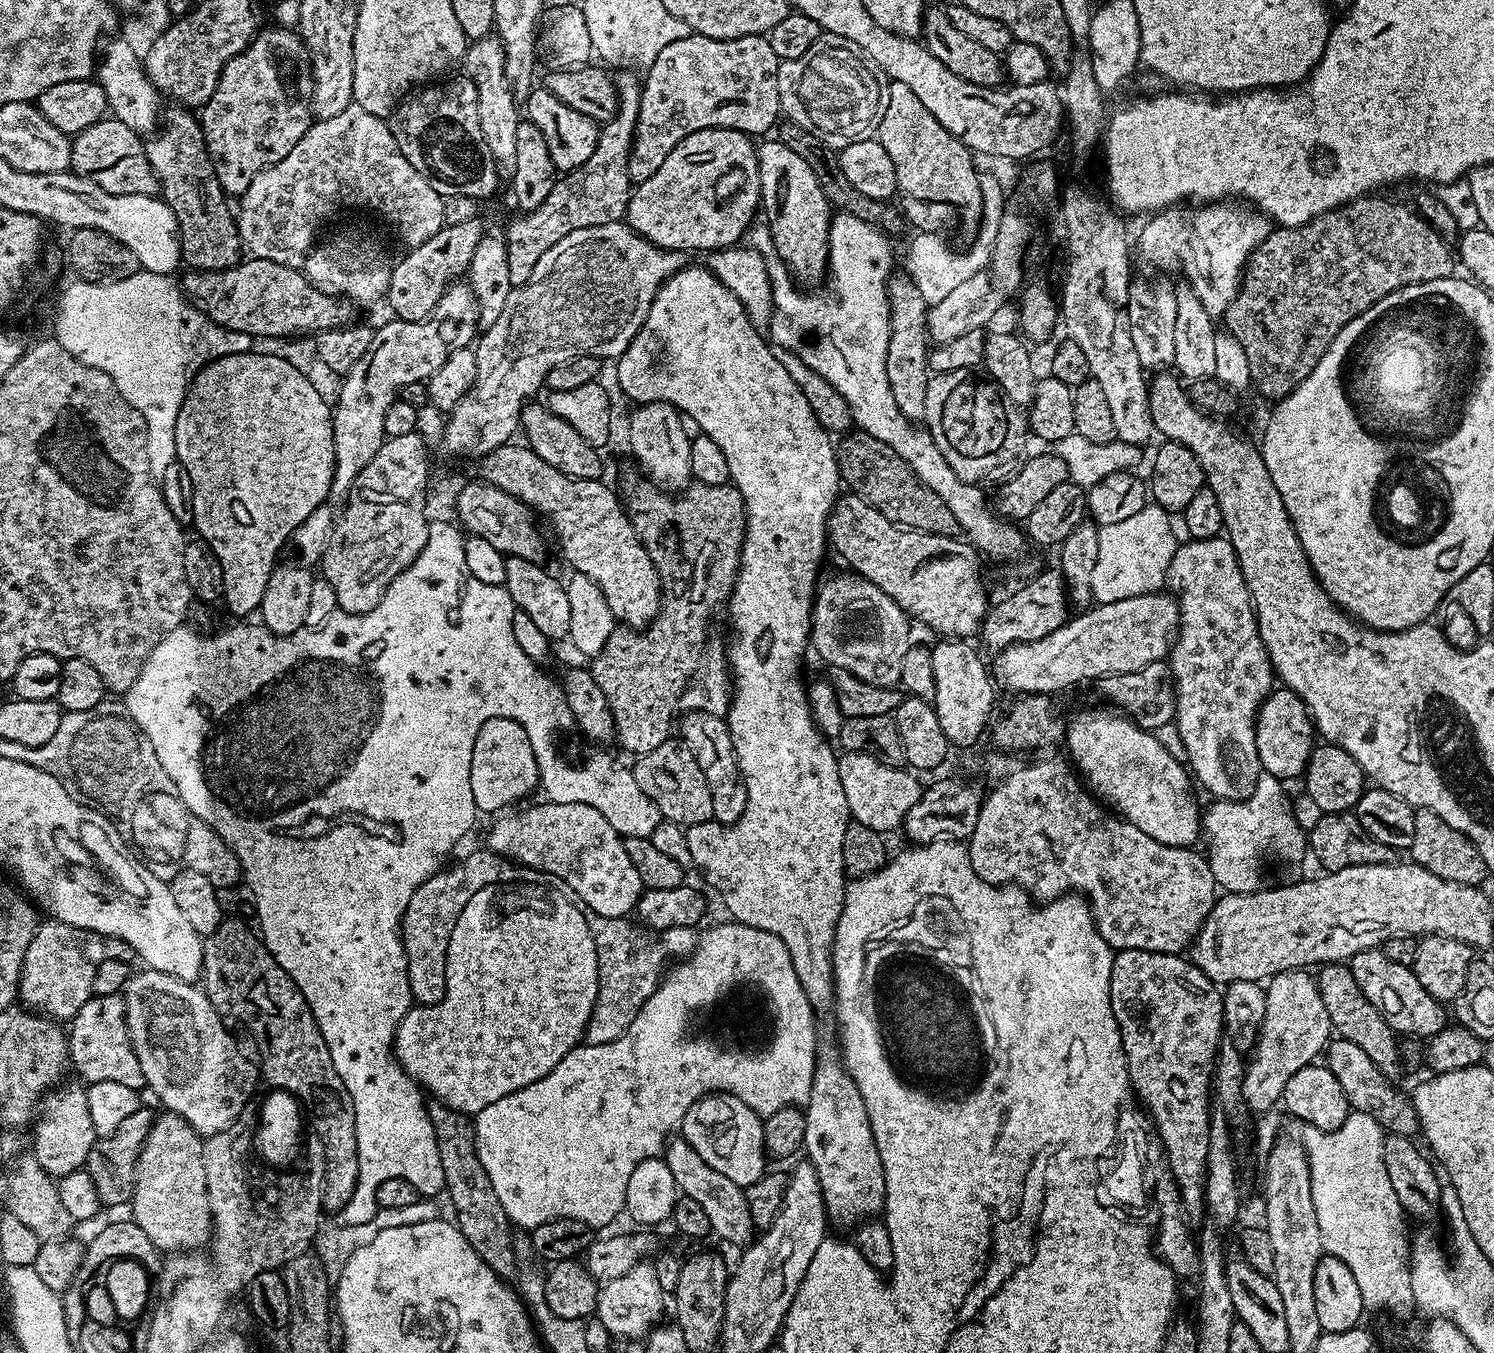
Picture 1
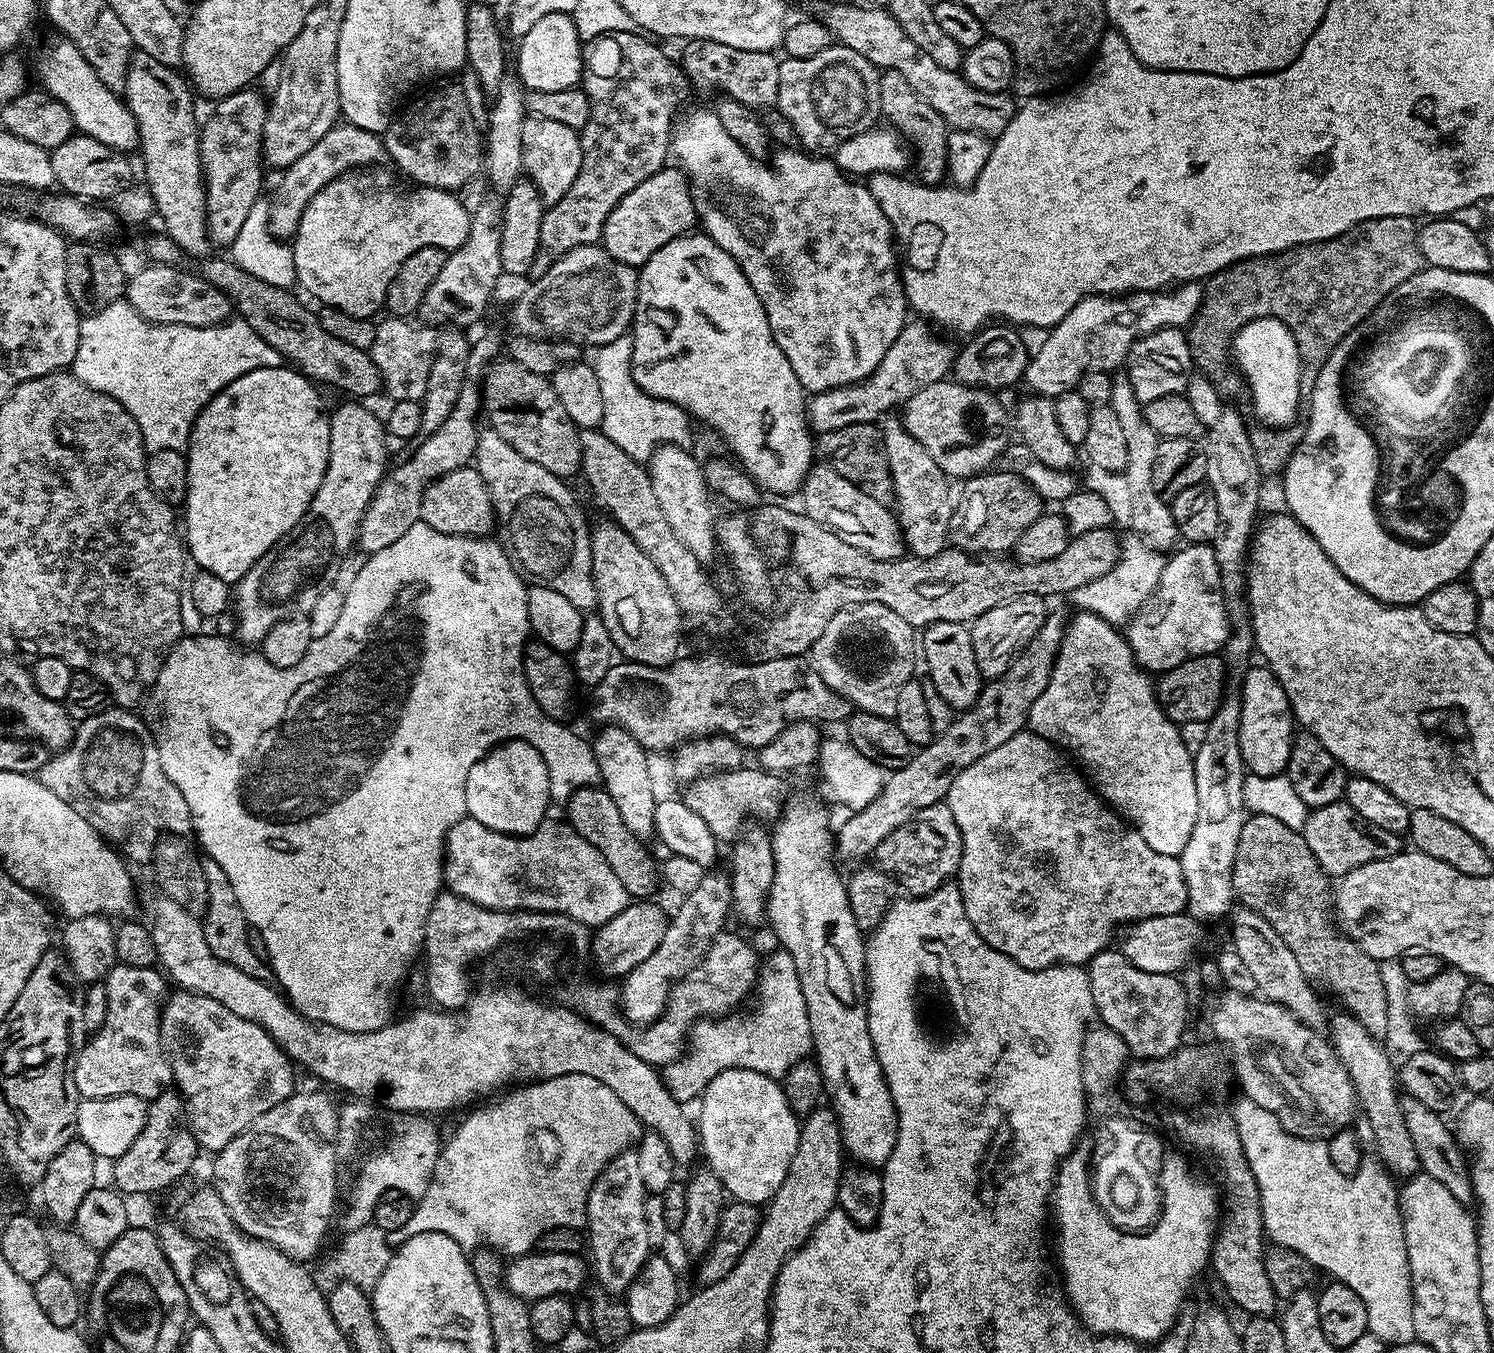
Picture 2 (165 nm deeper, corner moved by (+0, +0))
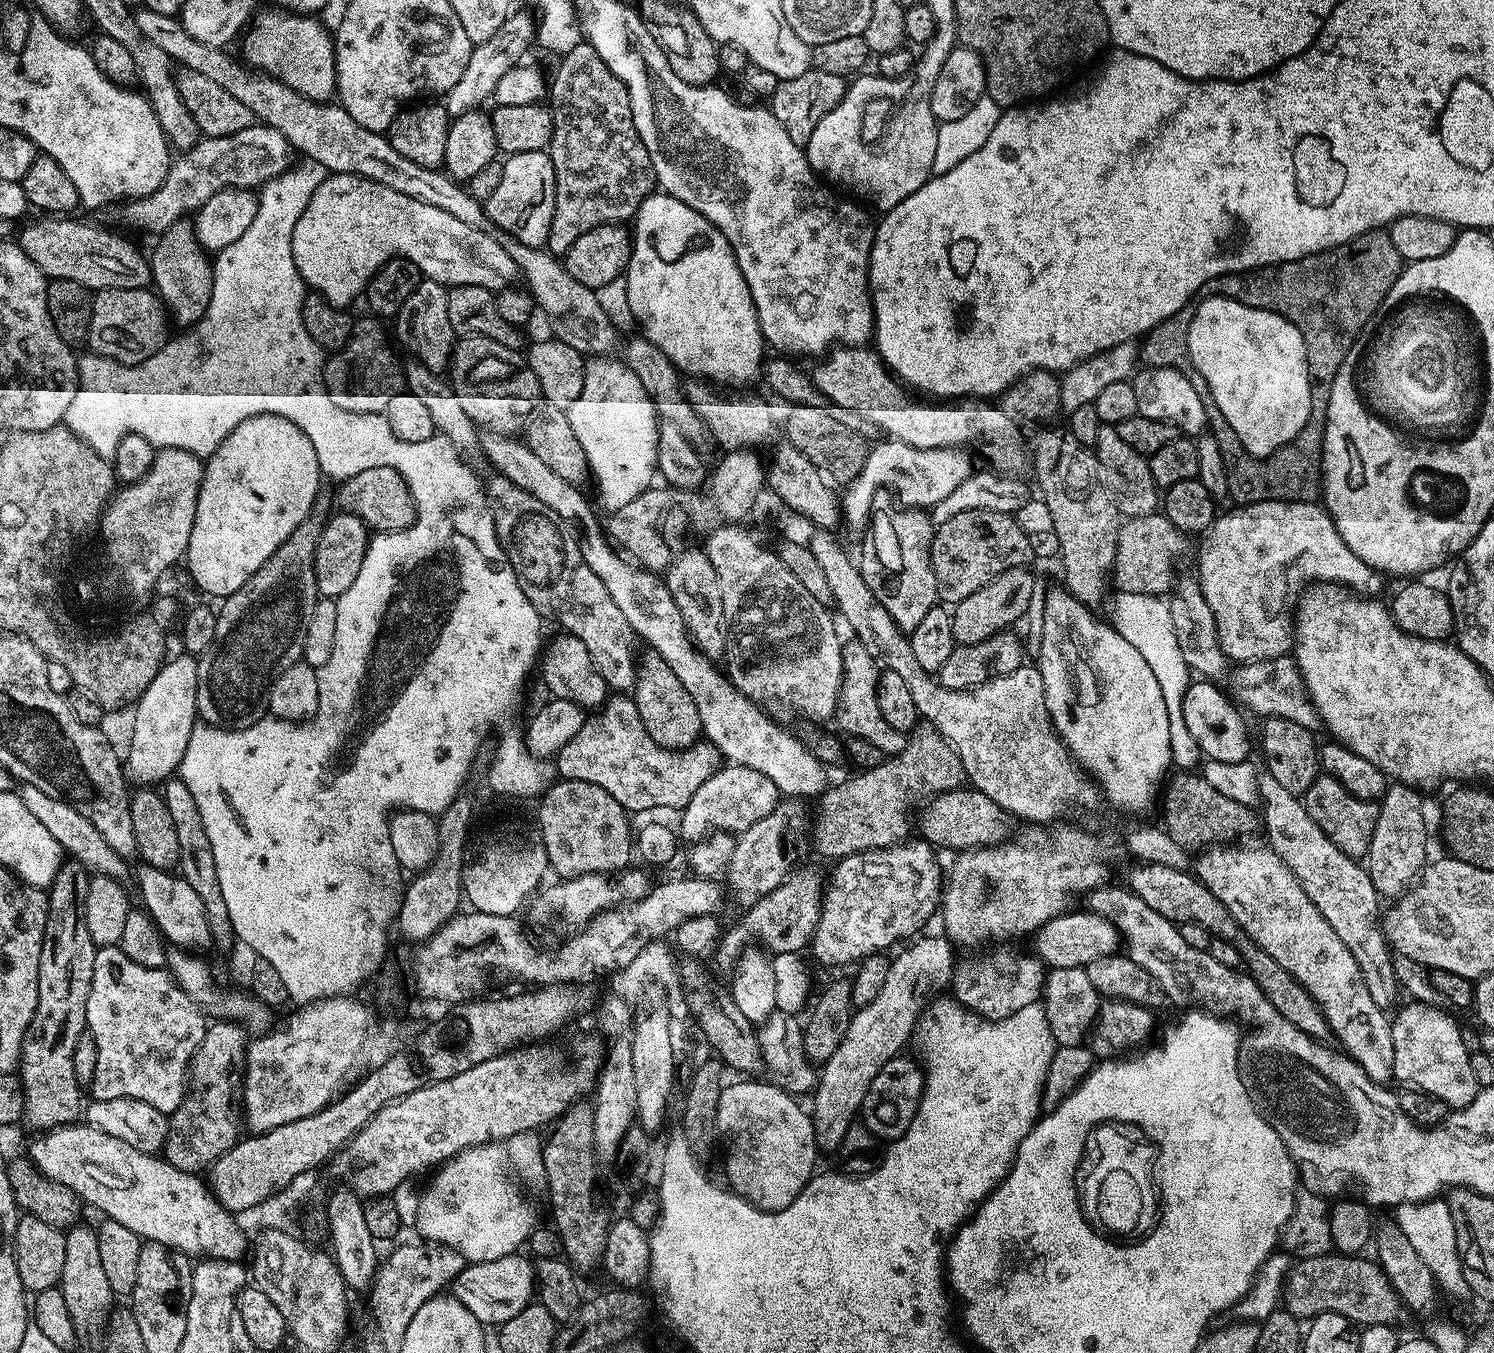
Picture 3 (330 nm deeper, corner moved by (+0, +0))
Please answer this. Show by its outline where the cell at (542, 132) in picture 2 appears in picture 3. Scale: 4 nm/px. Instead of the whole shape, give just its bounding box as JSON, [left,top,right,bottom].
[486,151,557,248]

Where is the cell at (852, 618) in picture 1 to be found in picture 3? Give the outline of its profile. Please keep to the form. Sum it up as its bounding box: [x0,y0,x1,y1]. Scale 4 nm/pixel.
[838,643,908,754]

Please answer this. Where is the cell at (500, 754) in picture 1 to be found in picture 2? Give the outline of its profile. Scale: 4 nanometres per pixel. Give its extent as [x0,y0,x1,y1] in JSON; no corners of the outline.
[466,740,553,836]

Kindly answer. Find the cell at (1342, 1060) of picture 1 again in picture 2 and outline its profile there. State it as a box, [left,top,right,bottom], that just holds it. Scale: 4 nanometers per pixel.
[1400,1095,1476,1206]

